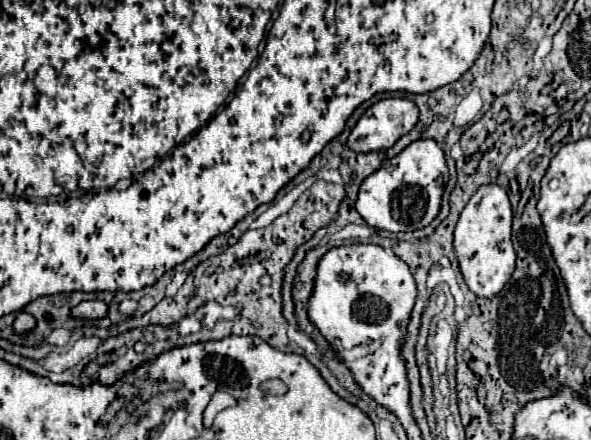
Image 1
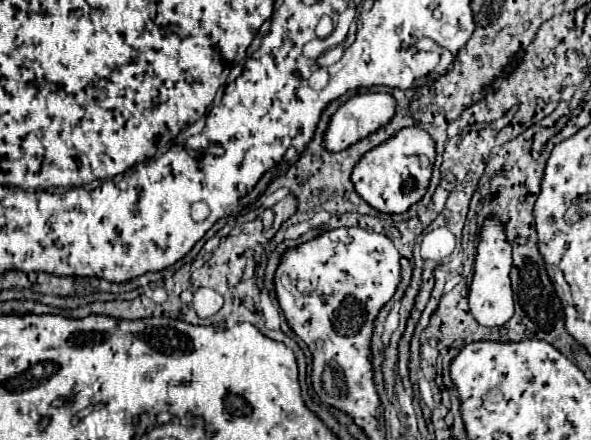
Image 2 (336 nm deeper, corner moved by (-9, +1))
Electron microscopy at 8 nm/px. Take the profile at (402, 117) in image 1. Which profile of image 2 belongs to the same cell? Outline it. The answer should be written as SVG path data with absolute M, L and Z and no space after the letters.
M357 93L331 115L327 131L323 133L323 147L327 151L343 151L355 141L361 141L375 129L383 127L387 121L391 121L393 115L395 115L395 99L389 93Z

